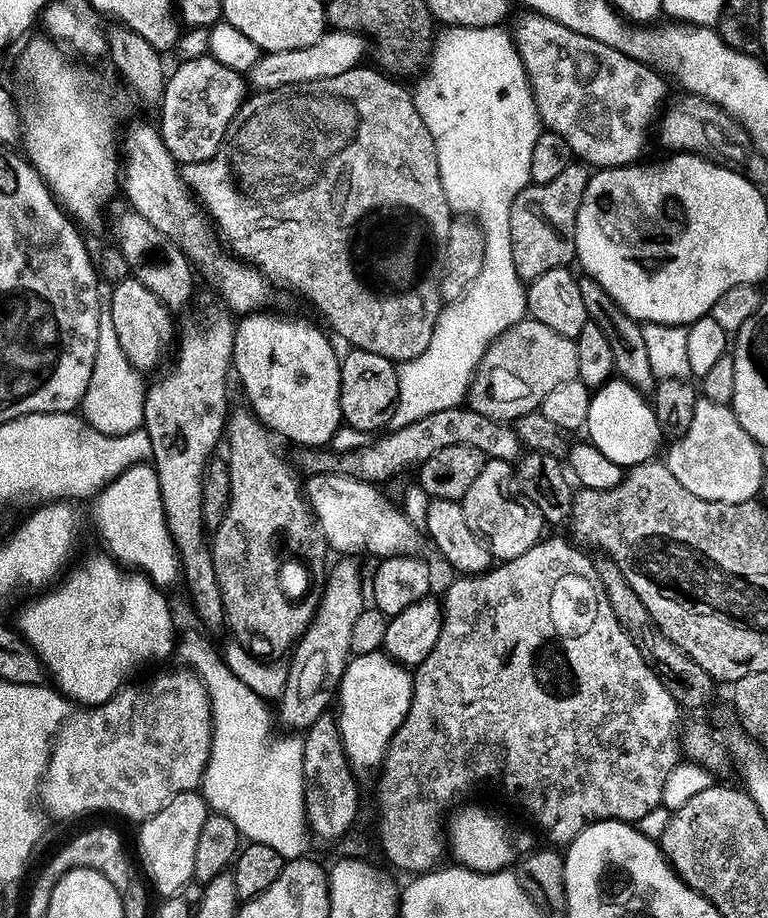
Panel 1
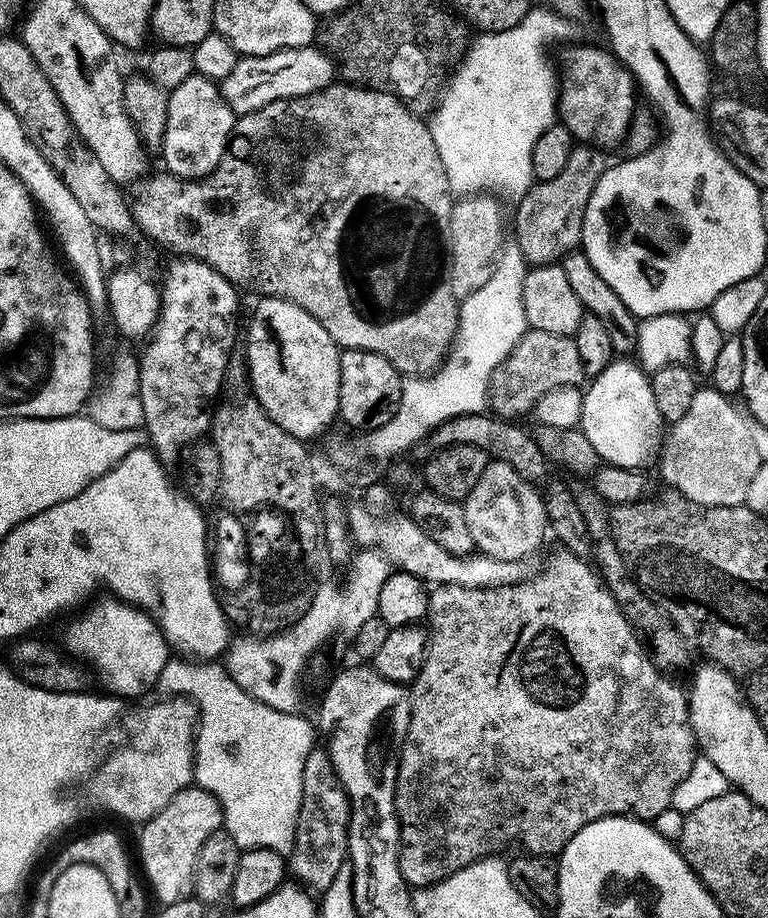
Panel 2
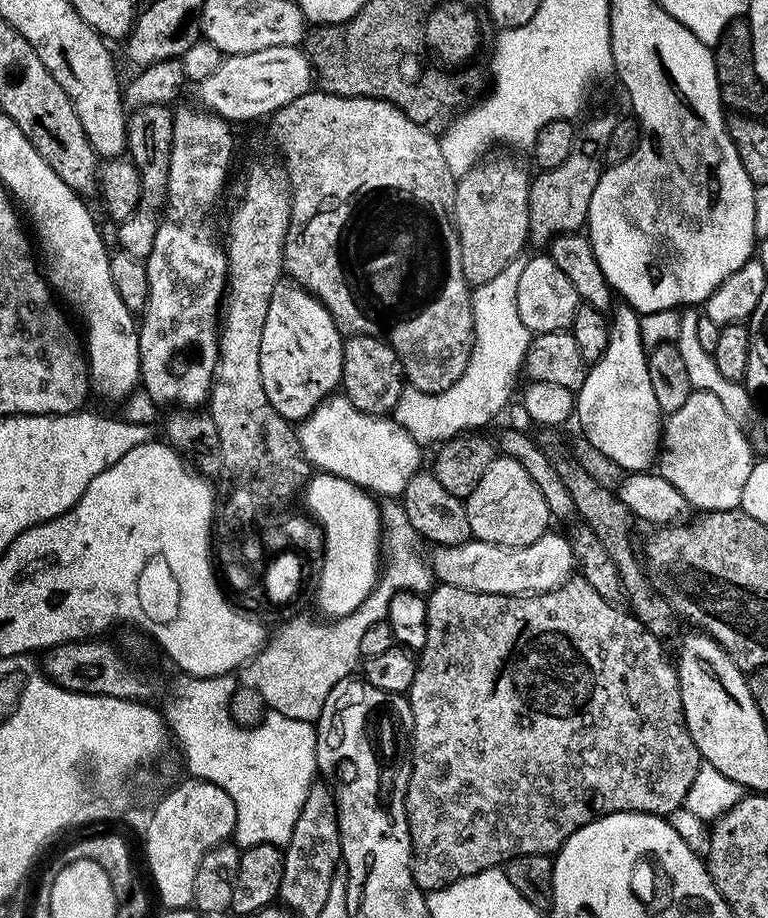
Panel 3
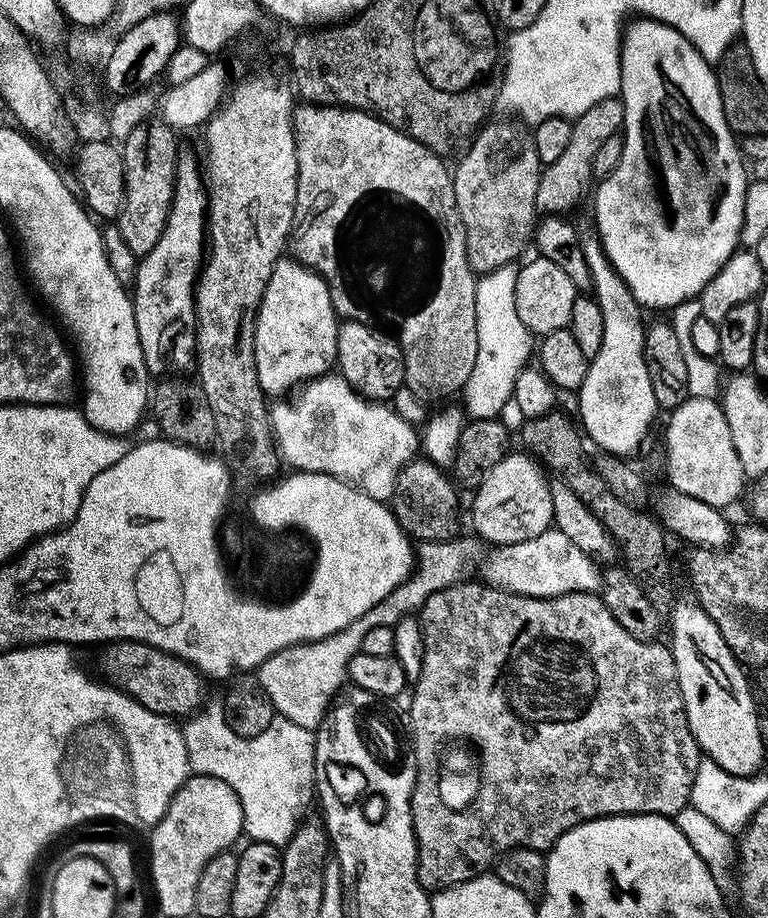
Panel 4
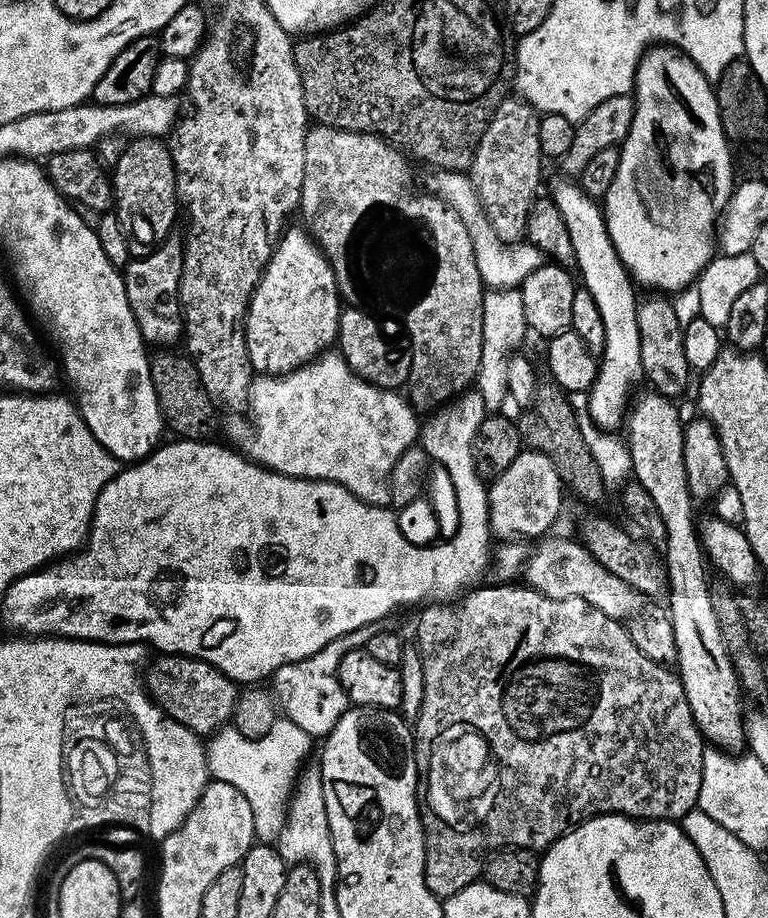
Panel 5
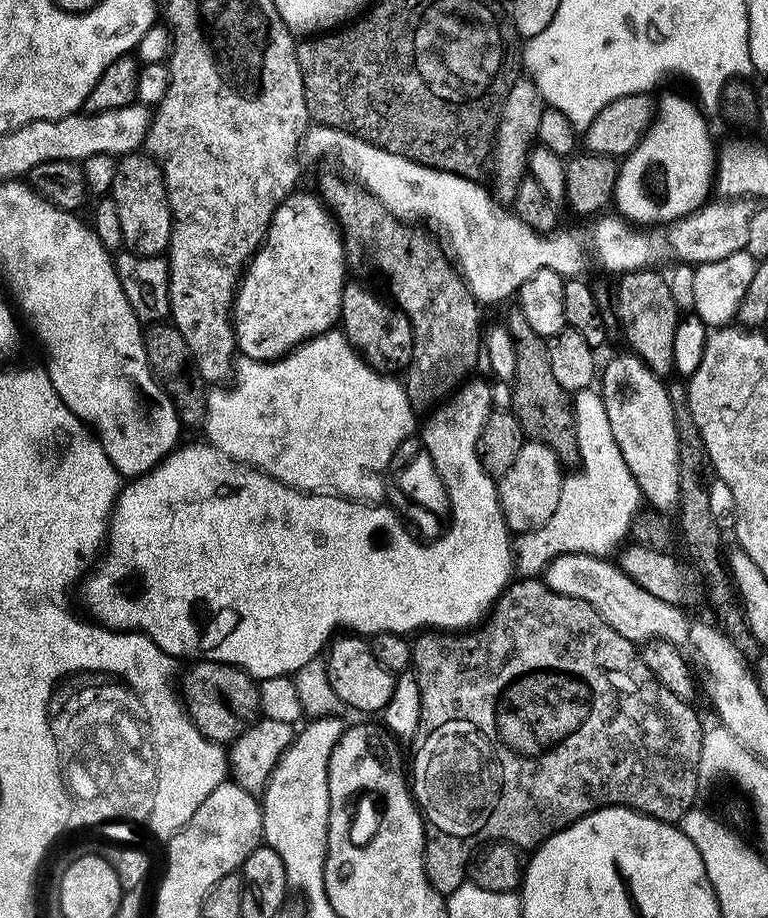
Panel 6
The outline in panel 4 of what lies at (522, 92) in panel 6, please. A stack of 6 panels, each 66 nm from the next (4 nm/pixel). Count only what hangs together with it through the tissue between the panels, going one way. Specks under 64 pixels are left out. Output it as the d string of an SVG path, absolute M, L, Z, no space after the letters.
M508 120L485 123L475 133L468 152L452 172L456 208L467 230L467 261L478 276L519 259L516 257L523 252L527 242L529 245L535 233L538 218L536 200L542 165L534 149L531 131L519 121Z

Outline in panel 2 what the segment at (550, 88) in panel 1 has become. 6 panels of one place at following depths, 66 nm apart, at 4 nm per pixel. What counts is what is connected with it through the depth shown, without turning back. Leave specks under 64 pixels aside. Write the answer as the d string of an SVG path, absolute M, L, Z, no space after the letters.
M576 44L568 53L564 56L564 72L562 68L562 75L558 80L558 120L559 123L564 124L570 130L570 134L582 144L591 144L601 150L609 150L615 146L623 145L624 136L627 134L628 127L631 124L631 118L635 114L635 110L638 107L638 85L632 78L632 73L628 71L628 67L621 62L618 57L612 55L611 51L607 47L601 46L601 48L595 48L592 44Z

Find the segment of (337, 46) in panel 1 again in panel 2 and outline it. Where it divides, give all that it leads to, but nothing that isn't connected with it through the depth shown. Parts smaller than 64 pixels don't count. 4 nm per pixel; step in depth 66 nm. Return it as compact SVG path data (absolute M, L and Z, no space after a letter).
M311 44L296 49L282 49L267 55L241 57L220 85L224 100L236 115L241 116L261 109L270 102L316 93L328 88L335 80L335 59L321 47Z

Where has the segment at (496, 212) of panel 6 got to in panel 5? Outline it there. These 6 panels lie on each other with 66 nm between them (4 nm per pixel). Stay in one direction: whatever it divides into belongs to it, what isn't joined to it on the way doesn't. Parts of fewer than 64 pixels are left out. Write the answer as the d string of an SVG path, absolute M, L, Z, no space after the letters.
M437 169L431 174L433 176L429 189L446 201L448 207L455 210L462 218L462 224L466 226L467 234L472 240L479 276L483 279L485 287L492 290L515 289L523 284L529 274L541 267L544 255L536 247L524 240L507 244L493 231L467 173Z

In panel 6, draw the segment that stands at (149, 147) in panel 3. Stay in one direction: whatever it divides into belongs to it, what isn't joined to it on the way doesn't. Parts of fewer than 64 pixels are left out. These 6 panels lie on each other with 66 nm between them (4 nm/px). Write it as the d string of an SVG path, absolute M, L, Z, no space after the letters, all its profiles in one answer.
M148 154L121 155L110 191L124 235L123 247L136 256L167 253L172 237L172 211L164 185L164 171Z

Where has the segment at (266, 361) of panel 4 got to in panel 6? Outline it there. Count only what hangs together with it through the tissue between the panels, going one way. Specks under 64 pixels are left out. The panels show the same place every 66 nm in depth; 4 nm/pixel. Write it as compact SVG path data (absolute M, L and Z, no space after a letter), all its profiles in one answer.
M293 191L274 210L274 218L260 249L248 261L232 305L232 327L236 330L236 347L241 357L250 360L279 360L299 344L305 344L323 332L333 331L340 319L342 294L346 283L344 237L319 195Z

